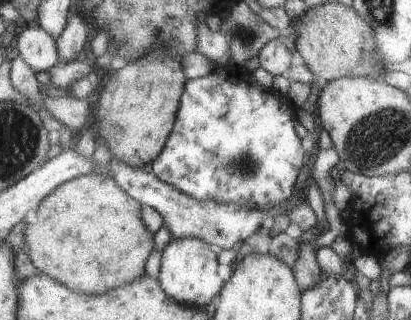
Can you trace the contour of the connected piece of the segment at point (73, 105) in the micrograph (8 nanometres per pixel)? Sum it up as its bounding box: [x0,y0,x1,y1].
[46,97,93,132]

